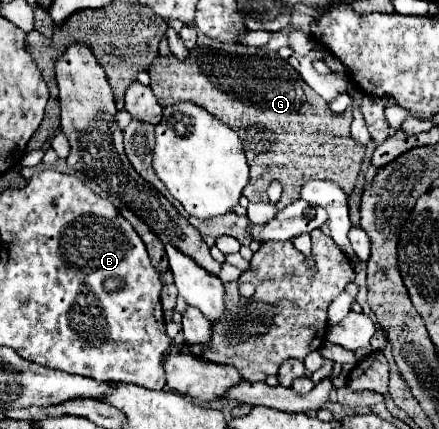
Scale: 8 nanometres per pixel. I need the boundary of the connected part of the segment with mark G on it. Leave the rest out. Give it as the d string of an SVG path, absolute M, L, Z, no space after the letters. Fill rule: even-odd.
M287 29L271 33L271 39L263 47L221 43L199 35L197 47L189 51L187 59L159 55L147 69L151 77L149 85L163 107L191 101L225 119L237 131L251 167L251 179L243 189L243 195L251 203L269 201L267 187L271 181L283 185L281 199L277 201L279 209L297 201L301 185L309 179L333 181L345 195L351 195L365 155L365 147L347 135L347 127L353 121L351 109L341 115L333 113L301 75L279 57L277 47L285 45L281 41L287 41Z

